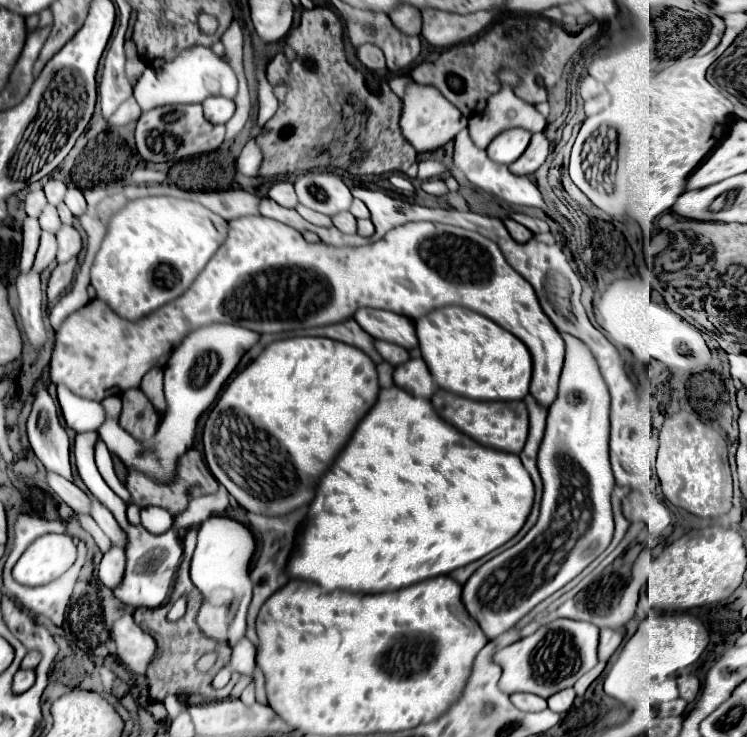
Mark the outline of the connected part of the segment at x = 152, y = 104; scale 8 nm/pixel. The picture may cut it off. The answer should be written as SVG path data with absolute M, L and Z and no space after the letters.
M189 46L181 50L173 60L165 62L161 68L147 67L140 78L133 94L143 110L151 110L165 104L195 104L203 102L209 96L235 98L237 94L237 76L233 68L227 64L227 60L219 58L207 46Z

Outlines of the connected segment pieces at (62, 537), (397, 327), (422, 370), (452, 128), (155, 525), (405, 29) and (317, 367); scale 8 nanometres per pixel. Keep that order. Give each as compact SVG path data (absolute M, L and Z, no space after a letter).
M43 534L27 546L13 566L13 578L25 586L43 586L59 578L77 558L77 548L67 534Z
M359 308L353 316L359 326L371 334L375 340L387 340L399 344L407 350L417 346L417 334L413 320L389 312L389 310L373 310L373 308Z
M411 358L405 364L399 364L393 372L393 382L405 392L421 398L431 398L437 390L437 384L433 382L433 376L423 358Z
M415 82L409 86L403 98L401 130L403 130L403 136L415 146L417 152L429 152L443 146L445 142L453 140L455 134L465 126L467 124L463 124L463 114L451 102L447 102L437 88L421 86Z
M145 508L141 510L141 526L153 534L167 532L167 528L173 526L173 516L169 516L165 508Z
M401 6L395 12L391 12L389 18L393 20L393 24L397 28L401 28L403 34L409 34L409 36L413 36L413 34L419 36L421 34L421 12L417 8Z
M311 336L277 340L227 384L209 412L203 428L207 466L247 512L287 514L313 500L319 476L347 444L377 392L375 364L355 346Z

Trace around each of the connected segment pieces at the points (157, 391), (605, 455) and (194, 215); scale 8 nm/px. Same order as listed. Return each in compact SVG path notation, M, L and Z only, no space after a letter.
M151 368L149 374L143 376L141 386L143 394L151 400L157 412L165 412L165 398L163 398L163 370L161 368Z
M561 334L561 336L565 338L567 344L565 366L561 372L557 400L549 406L545 438L541 442L539 460L537 460L537 468L543 478L539 520L525 534L521 542L487 560L463 584L463 604L467 612L477 620L477 624L481 626L481 630L489 640L495 640L499 634L511 630L539 602L543 602L545 598L561 590L567 582L571 582L577 574L581 574L611 544L613 538L611 492L615 488L615 478L609 464L609 392L589 348L581 340L569 334Z
M147 196L131 200L109 220L107 234L93 260L91 286L95 288L97 298L107 302L117 316L125 320L139 320L141 316L151 314L153 310L179 298L223 244L225 236L227 222L197 202L171 196Z

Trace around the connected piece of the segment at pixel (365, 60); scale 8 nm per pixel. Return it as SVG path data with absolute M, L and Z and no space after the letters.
M363 44L361 48L357 48L357 58L361 60L363 66L367 66L371 70L385 68L385 56L383 56L383 52L377 46L373 46L373 44Z

